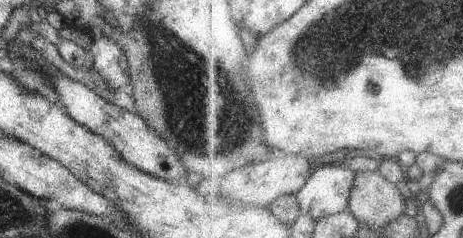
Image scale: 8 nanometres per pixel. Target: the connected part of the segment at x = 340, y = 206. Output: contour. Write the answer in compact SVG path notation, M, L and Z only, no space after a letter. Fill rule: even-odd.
M344 163L316 166L307 186L298 193L304 214L321 220L351 209L358 173Z

